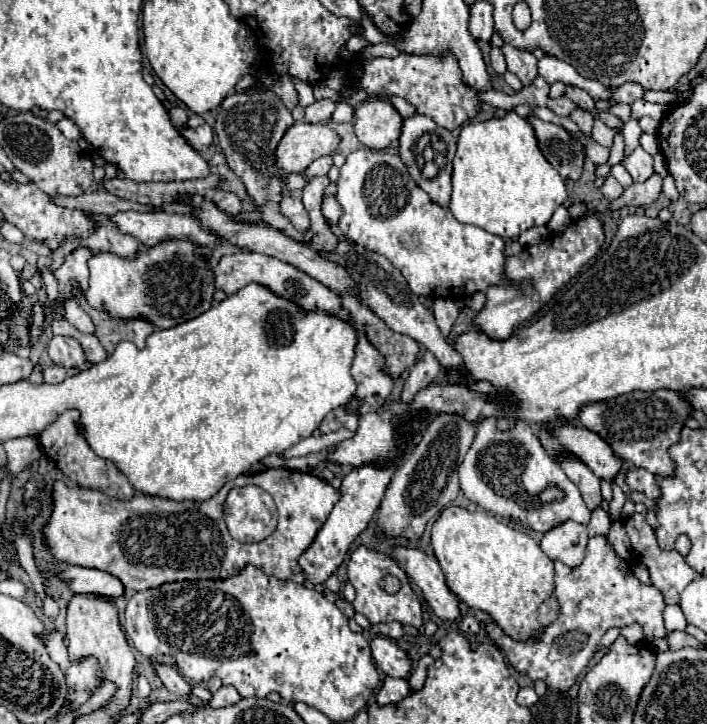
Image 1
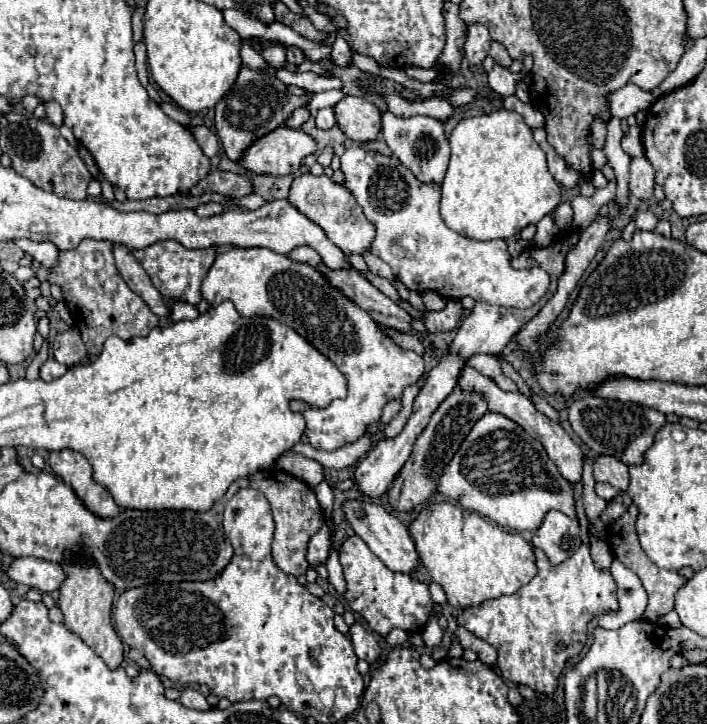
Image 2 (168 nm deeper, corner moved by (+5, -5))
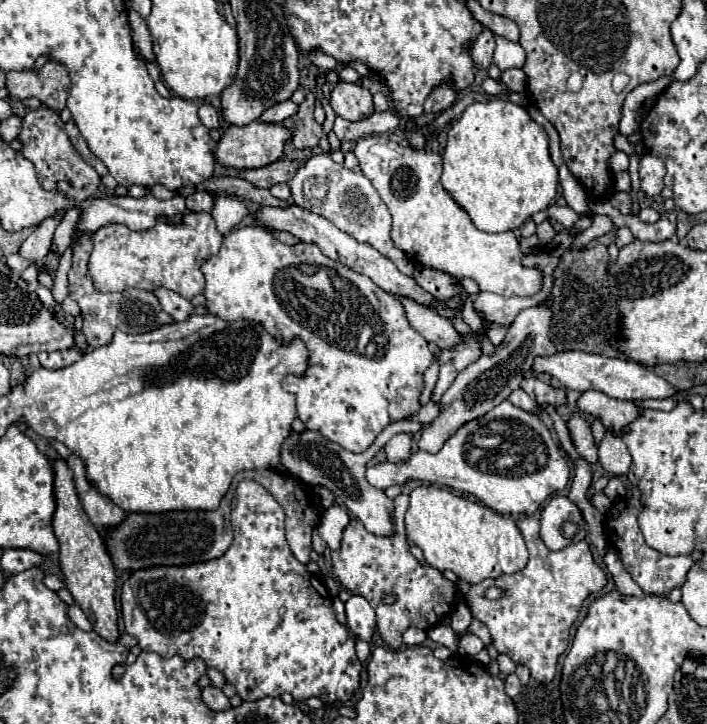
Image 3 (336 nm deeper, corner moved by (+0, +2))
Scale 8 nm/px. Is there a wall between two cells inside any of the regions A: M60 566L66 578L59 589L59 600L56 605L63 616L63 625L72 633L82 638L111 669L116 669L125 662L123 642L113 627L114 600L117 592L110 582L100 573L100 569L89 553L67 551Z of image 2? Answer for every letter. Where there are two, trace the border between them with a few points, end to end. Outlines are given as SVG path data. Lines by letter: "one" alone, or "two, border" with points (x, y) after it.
A: one

